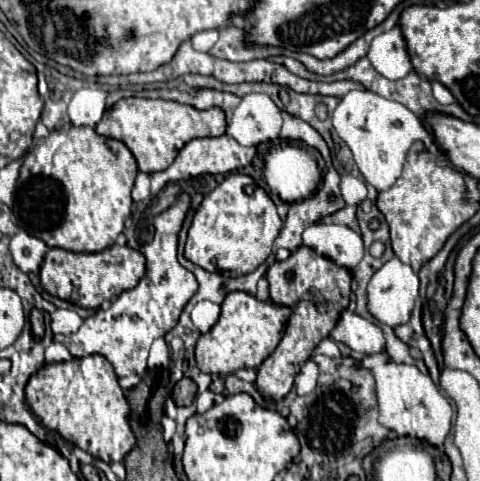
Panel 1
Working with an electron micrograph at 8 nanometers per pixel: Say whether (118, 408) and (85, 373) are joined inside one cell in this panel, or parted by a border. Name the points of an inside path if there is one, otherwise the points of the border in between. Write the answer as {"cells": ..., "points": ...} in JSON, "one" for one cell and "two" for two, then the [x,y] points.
{"cells":"one","points":[[118,407]]}

